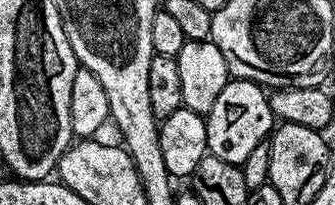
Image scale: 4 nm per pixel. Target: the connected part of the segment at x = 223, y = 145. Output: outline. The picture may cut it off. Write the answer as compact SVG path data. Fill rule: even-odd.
M246 78L230 80L223 92L219 92L215 108L211 108L205 118L209 153L219 160L227 160L227 164L242 167L247 156L251 156L251 151L270 137L274 126L275 119L269 107L268 93L256 82L249 82Z

